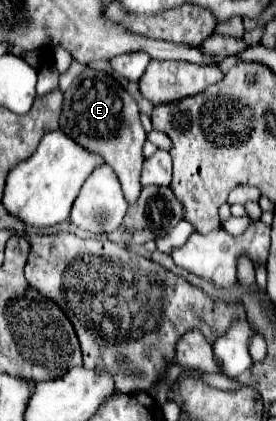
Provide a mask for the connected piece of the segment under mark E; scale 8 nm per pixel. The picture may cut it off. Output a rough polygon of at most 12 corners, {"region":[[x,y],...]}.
{"region":[[85,68],[65,92],[61,130],[99,152],[129,204],[143,142],[135,98]]}

